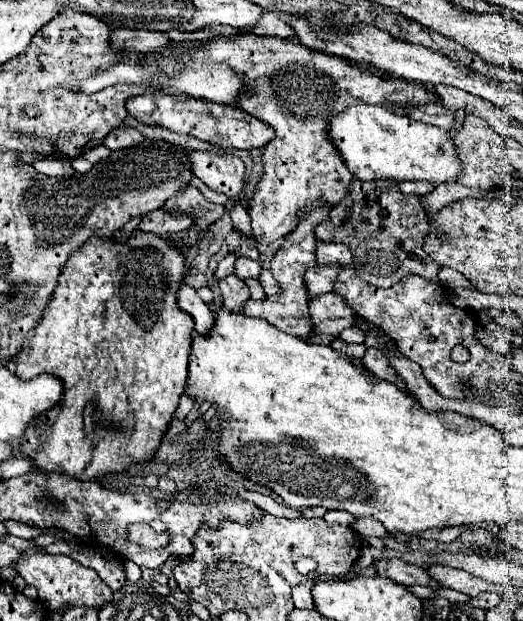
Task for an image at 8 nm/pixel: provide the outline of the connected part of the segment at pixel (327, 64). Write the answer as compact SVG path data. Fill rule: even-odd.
M233 33L233 35L215 35L207 41L203 41L199 47L185 49L181 45L177 47L167 47L163 57L171 57L173 61L195 61L195 63L227 63L235 73L243 75L245 81L245 91L239 97L239 105L251 113L253 117L265 121L275 129L275 139L269 141L263 147L263 177L257 183L249 203L247 203L247 213L251 217L251 227L255 233L255 239L263 245L269 245L287 233L291 233L299 221L305 219L305 211L311 207L321 207L329 205L335 207L343 197L349 195L351 181L355 179L353 173L343 165L343 157L339 149L333 145L329 137L329 123L331 117L339 115L351 105L359 103L373 103L373 105L383 105L385 109L397 113L397 115L407 115L407 109L413 109L417 105L427 105L439 101L439 95L429 91L425 83L413 81L413 79L403 79L403 77L385 77L385 71L373 71L361 67L361 63L339 57L333 53L325 53L319 49L311 49L303 45L299 39L283 39L283 37L271 37L271 35L255 35L255 33Z

